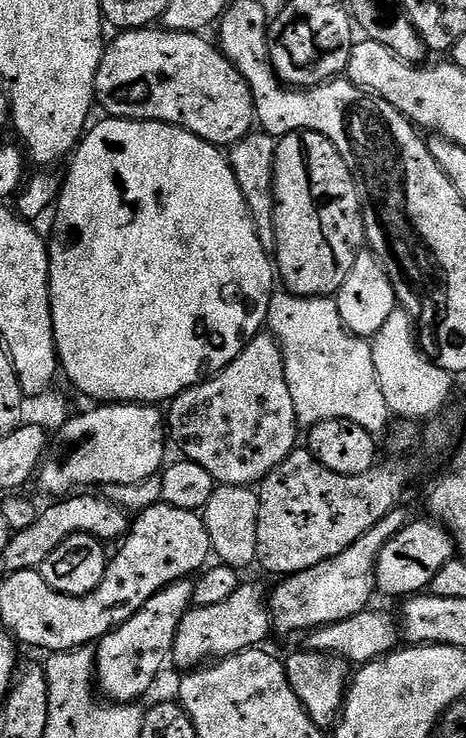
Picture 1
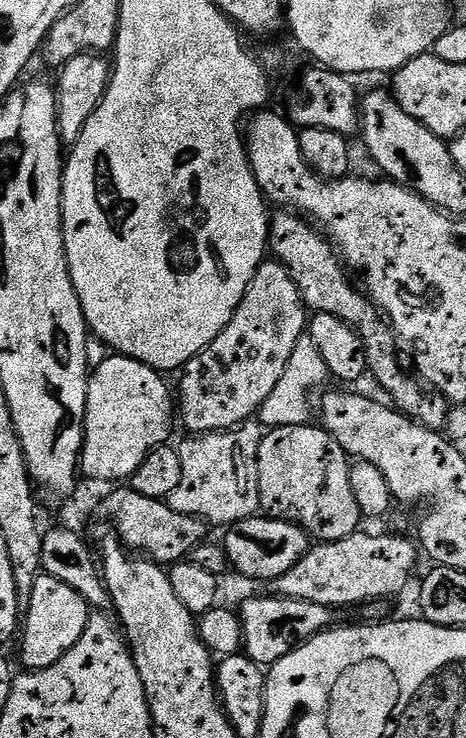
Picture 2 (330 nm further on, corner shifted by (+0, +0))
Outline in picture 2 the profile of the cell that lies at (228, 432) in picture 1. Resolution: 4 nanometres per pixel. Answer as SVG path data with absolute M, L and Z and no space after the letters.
M274 258L265 259L226 330L184 365L180 392L178 388L179 423L181 420L192 434L230 432L249 423L278 386L286 362L290 362L290 354L294 354L294 346L298 346L309 323L309 309L304 307L286 266Z

